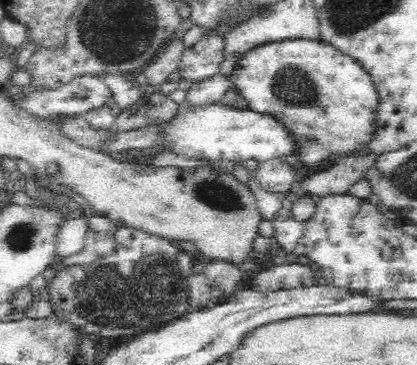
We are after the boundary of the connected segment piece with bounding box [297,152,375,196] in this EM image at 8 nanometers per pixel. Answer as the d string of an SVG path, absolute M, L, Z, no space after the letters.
M371 152L361 156L344 156L326 170L312 170L306 180L302 180L301 176L297 186L310 196L347 194L347 188L360 180L374 159L375 154Z

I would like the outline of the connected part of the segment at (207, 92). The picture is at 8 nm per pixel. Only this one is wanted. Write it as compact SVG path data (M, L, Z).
M217 73L195 82L188 90L185 104L192 106L218 103L228 93L228 90L233 89L234 86L231 76Z

